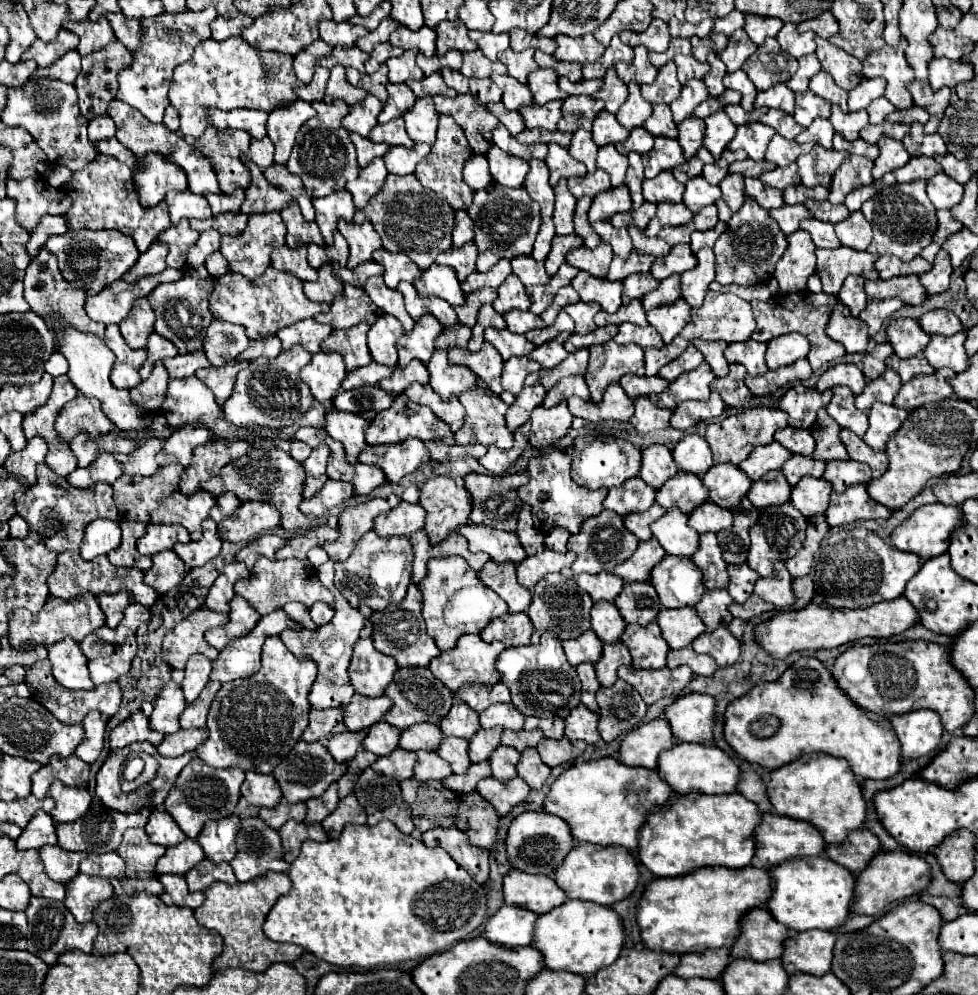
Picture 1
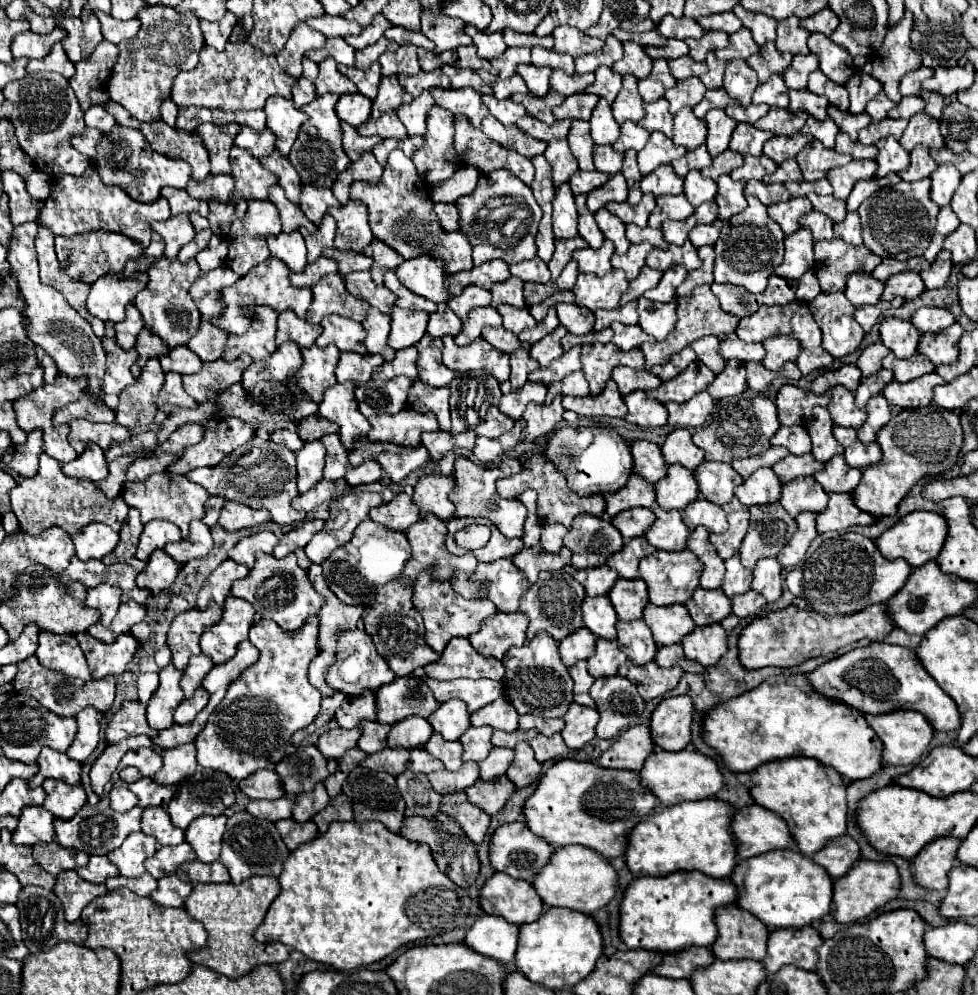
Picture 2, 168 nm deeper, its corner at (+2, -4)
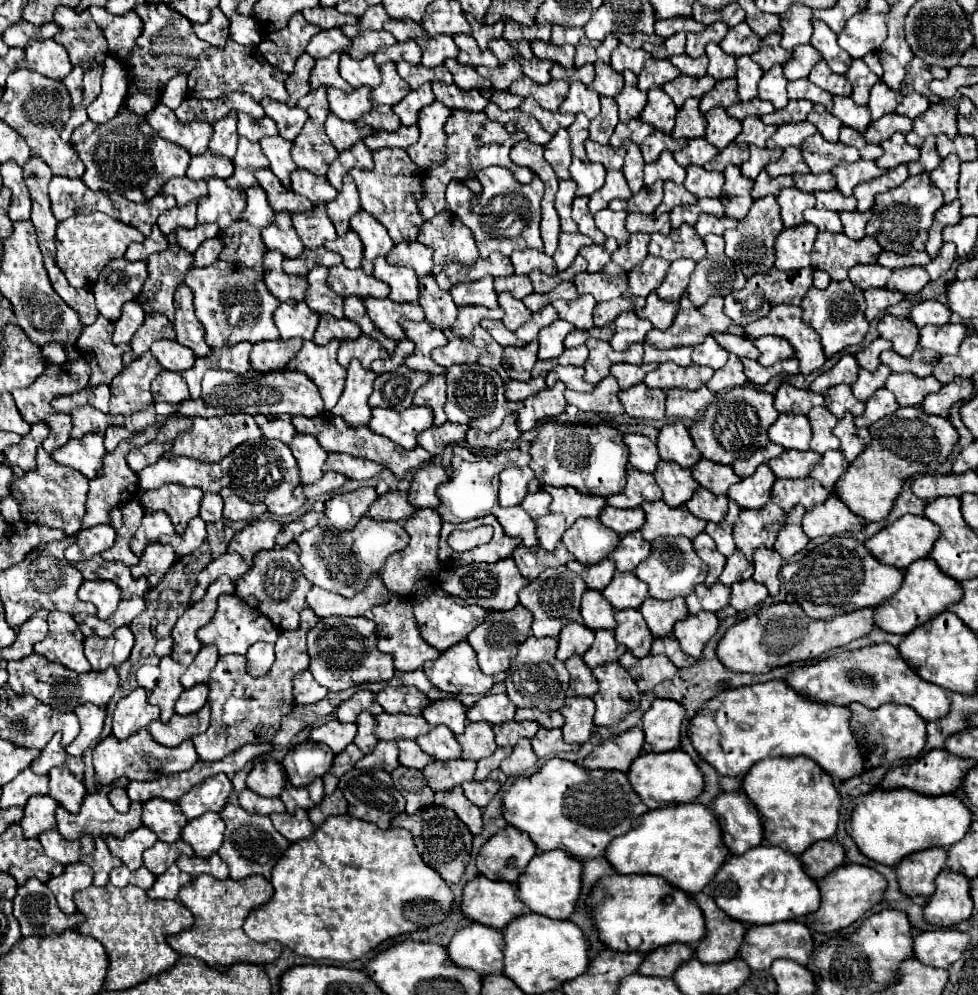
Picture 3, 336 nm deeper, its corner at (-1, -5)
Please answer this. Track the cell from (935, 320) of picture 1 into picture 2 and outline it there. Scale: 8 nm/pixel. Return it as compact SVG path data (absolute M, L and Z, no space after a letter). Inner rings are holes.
M919 308L911 316L911 322L919 328L919 332L939 332L949 328L955 318L947 308Z

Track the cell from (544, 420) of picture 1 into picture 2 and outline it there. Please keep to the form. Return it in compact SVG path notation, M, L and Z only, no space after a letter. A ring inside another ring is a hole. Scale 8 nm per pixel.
M555 398L549 406L545 404L529 404L523 412L523 420L527 420L527 426L523 430L523 438L527 442L537 440L539 436L551 434L559 422L563 420L565 408L561 406L561 398Z

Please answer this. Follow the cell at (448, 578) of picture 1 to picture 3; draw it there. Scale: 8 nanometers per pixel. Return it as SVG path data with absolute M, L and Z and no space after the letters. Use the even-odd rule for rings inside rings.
M430 585L428 589L420 589L420 593L412 595L410 601L414 605L414 617L416 617L420 635L424 637L424 641L428 645L432 645L438 651L446 651L448 647L456 645L458 641L464 641L468 637L468 633L474 627L478 627L484 621L484 617L488 615L488 609L478 607L478 605L468 605L460 597L448 595L438 585Z

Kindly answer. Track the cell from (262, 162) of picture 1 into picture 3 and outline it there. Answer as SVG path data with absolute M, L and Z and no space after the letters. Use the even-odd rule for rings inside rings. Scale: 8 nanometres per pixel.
M238 113L238 135L246 137L248 141L260 141L264 137L278 135L278 127L268 117L252 119L244 113Z

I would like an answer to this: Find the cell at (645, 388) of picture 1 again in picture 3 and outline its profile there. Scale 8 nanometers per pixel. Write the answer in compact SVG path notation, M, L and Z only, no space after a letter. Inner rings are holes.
M616 363L610 367L610 373L618 379L620 389L630 389L636 383L642 383L644 377L652 371L652 365L630 365L630 363Z

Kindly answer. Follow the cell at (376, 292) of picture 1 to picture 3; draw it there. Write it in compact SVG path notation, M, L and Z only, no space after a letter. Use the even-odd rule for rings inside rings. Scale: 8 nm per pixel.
M336 265L328 269L328 283L332 289L346 297L358 297L358 299L386 299L390 295L388 285L376 277L368 277L362 269L346 269L344 265Z

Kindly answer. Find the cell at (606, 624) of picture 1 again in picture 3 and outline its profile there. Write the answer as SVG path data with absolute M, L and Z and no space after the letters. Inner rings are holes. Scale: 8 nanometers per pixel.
M586 591L584 593L584 601L582 601L582 619L584 625L592 631L598 629L616 629L616 619L614 619L614 609L612 605L604 599L604 595L600 591Z

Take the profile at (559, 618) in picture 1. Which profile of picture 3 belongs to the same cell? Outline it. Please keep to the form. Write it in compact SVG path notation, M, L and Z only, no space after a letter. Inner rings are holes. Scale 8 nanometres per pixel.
M568 567L544 569L540 577L530 581L530 585L524 587L524 591L520 591L520 603L534 615L532 633L536 637L558 637L564 625L572 621L580 623L580 599L586 589L588 587L584 585L584 581L576 573L572 573Z

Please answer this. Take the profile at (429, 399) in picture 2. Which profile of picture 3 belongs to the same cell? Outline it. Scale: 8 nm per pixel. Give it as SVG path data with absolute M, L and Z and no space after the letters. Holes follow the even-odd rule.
M432 377L424 387L414 393L414 405L426 405L434 411L434 425L444 425L448 421L444 413L446 403L446 379Z

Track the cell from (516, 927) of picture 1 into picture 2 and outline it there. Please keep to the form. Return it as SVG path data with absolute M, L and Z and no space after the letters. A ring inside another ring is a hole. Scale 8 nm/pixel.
M483 914L465 934L465 946L505 964L513 966L513 956L517 948L519 926L509 924L505 918Z

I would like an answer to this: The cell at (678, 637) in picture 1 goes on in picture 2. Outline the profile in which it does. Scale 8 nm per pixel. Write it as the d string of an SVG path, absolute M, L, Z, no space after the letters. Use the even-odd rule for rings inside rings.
M647 604L643 618L653 632L653 638L659 646L669 646L681 642L685 634L689 634L695 624L683 604L671 604L669 608L661 608L655 604Z

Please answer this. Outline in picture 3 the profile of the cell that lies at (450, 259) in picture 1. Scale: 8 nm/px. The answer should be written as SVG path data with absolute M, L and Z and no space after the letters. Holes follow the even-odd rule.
M450 211L426 221L424 229L420 231L420 243L434 249L434 275L438 275L450 263L474 265L478 259L472 231L464 227Z

